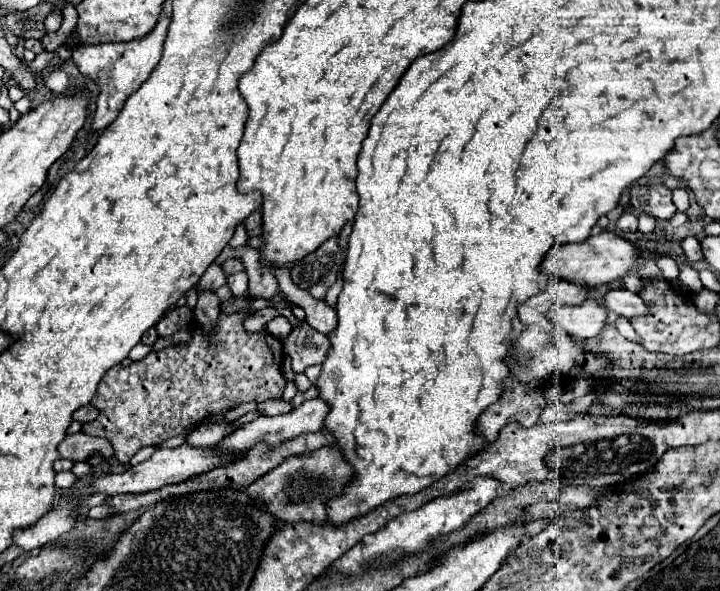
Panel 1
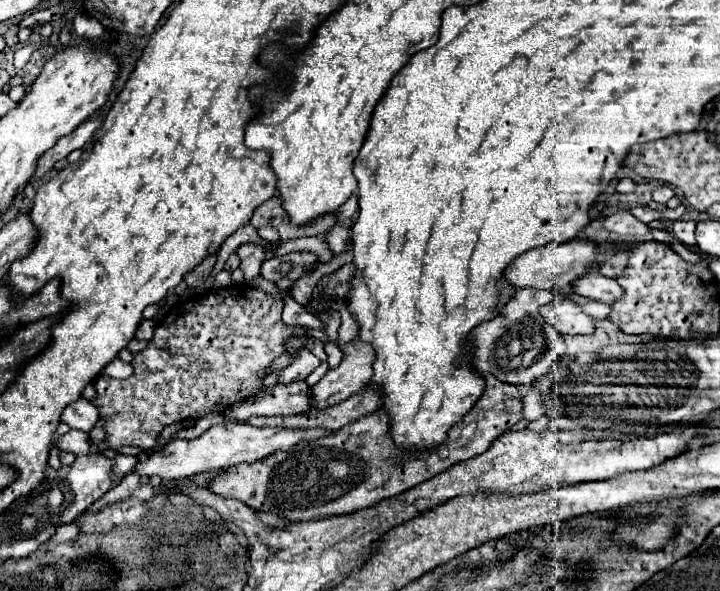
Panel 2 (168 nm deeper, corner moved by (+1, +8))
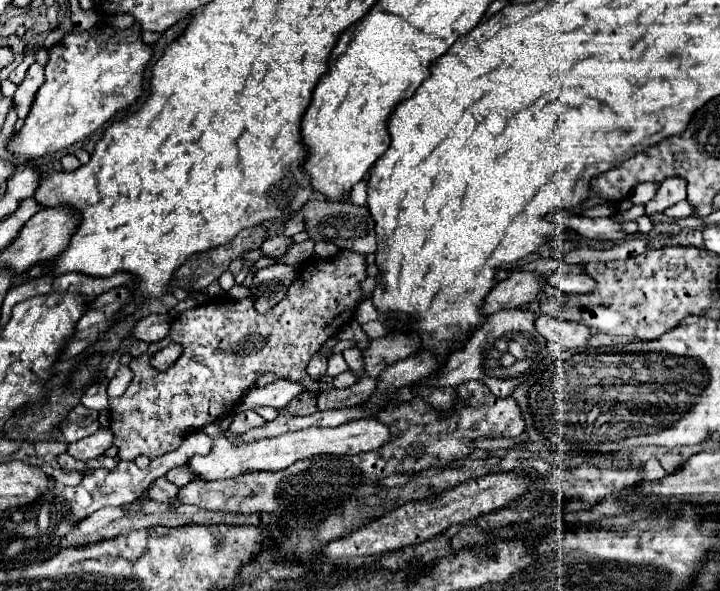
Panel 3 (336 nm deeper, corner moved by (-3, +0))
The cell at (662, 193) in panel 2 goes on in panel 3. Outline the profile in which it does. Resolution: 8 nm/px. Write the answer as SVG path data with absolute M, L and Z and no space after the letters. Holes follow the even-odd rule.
M668 178L660 184L656 196L646 204L646 216L650 218L654 214L660 214L680 200L686 200L684 178Z

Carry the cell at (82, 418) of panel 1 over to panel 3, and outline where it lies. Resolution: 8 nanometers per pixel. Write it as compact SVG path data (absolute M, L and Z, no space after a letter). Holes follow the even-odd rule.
M78 404L76 408L72 408L68 412L68 416L62 420L60 428L62 428L62 436L64 436L66 444L82 440L82 438L94 434L100 428L100 424L98 424L98 412Z

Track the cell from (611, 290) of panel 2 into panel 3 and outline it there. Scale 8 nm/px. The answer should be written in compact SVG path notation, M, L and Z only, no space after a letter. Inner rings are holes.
M556 270L554 274L550 274L548 282L556 286L562 294L588 294L594 290L594 284L596 284L586 274L572 274L564 270Z

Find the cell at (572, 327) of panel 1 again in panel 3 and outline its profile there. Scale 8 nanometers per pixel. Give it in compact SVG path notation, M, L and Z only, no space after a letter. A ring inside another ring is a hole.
M538 316L534 322L540 336L548 342L564 344L567 350L586 346L590 340L590 330L582 324L572 324L566 320L558 320L554 316Z

